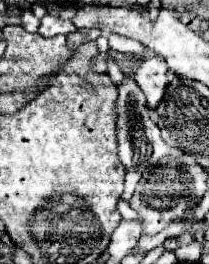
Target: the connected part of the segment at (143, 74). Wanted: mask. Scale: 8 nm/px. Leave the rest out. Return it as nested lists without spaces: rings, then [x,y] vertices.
[[[151,56],[139,64],[133,74],[133,80],[139,84],[147,98],[147,108],[157,108],[165,96],[167,86],[171,84],[173,76],[167,70],[167,64],[161,56]]]

